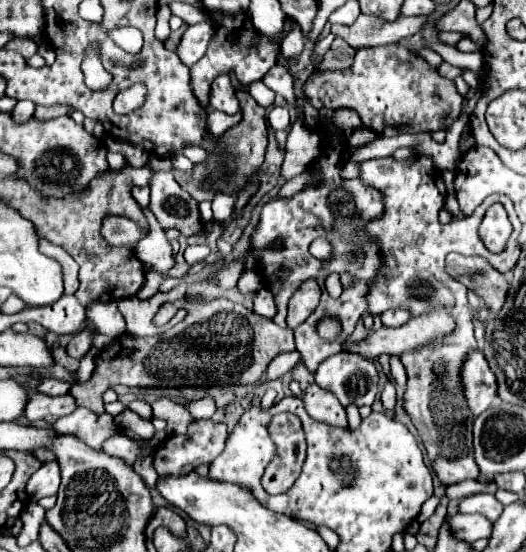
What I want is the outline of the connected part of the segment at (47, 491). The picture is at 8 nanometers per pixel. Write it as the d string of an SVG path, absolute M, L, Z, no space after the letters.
M47 461L41 465L39 471L35 471L27 483L27 493L33 501L39 501L41 497L55 495L61 483L59 475L59 465L57 461Z

